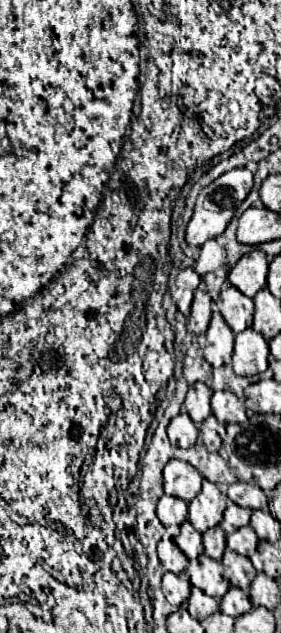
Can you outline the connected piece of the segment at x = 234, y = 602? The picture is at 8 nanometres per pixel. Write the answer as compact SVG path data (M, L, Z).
M229 588L229 592L221 598L221 612L227 616L241 616L253 608L249 596L241 588Z

